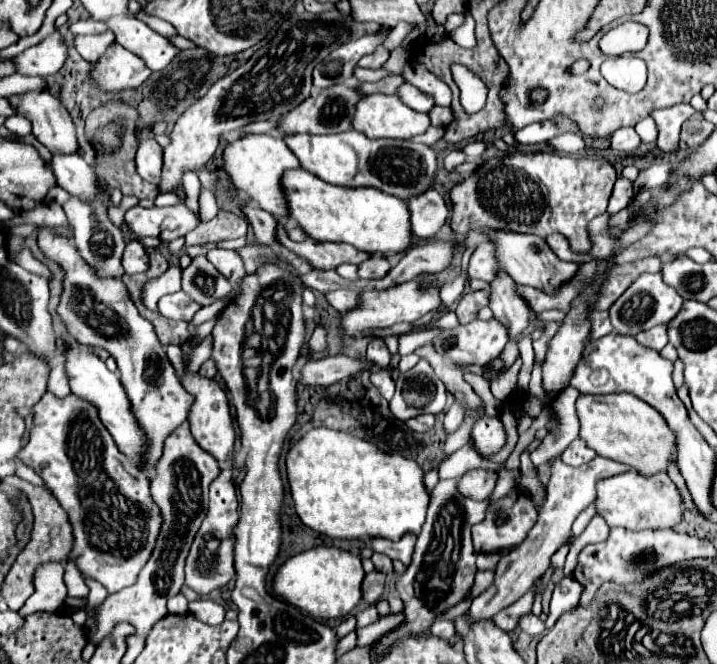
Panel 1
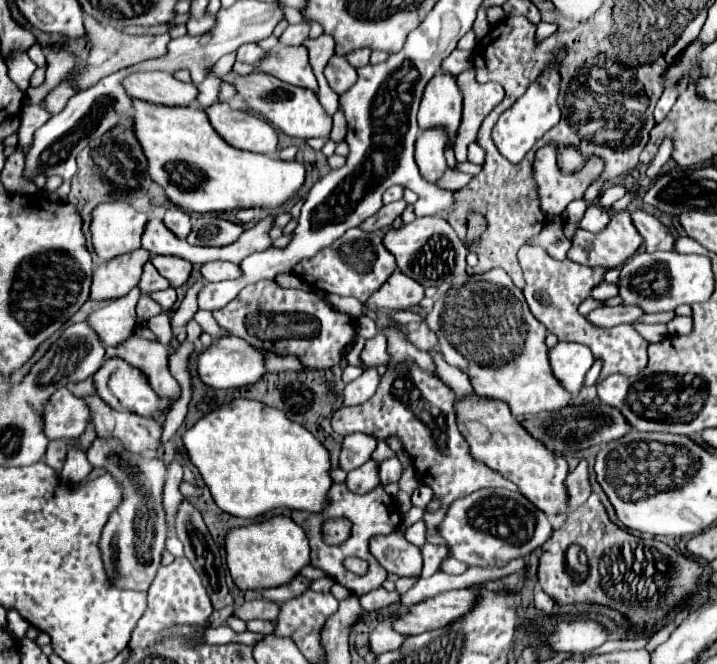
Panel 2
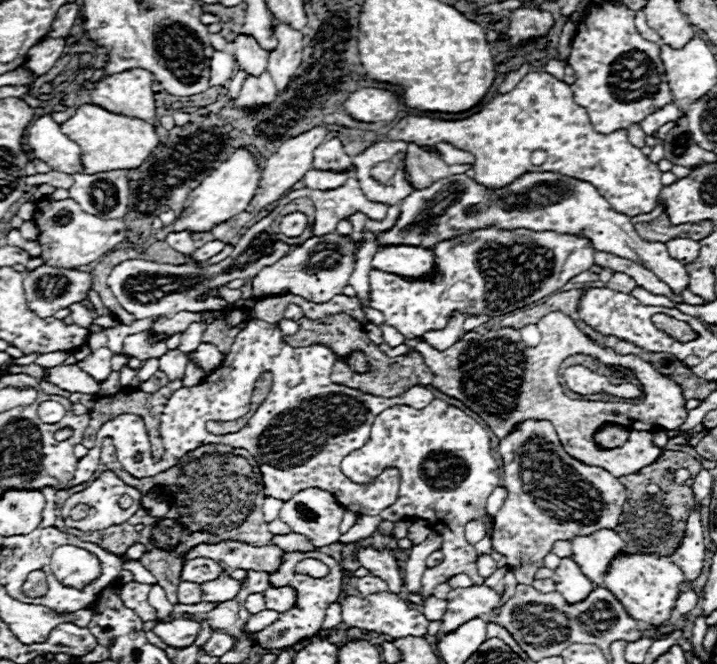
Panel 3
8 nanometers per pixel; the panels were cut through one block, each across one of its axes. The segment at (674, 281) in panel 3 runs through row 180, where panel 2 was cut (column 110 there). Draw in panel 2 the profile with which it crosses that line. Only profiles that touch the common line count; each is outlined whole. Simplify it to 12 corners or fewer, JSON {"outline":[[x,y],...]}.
{"outline":[[116,438],[88,462],[122,488],[100,536],[108,580],[146,592],[168,522],[166,466]]}

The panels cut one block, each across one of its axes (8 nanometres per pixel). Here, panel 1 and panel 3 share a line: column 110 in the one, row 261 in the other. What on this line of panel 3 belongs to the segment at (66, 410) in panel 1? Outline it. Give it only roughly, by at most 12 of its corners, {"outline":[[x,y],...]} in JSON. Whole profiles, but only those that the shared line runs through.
{"outline":[[486,228],[440,242],[438,284],[370,270],[404,338],[504,316],[590,270],[588,240]]}

